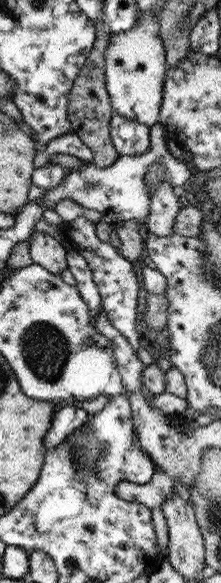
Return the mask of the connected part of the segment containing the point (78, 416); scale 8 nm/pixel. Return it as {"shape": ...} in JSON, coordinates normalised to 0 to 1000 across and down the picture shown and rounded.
{"shape":[[[294,693],[281,700],[253,702],[235,715],[235,732],[208,743],[208,767],[217,774],[308,751],[344,734],[367,732],[403,717],[403,708],[335,693]]]}

